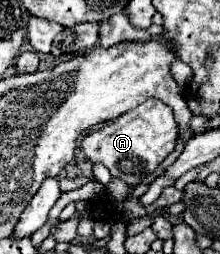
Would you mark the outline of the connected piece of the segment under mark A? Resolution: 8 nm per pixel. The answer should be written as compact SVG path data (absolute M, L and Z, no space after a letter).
M149 99L141 103L135 111L123 113L113 121L107 121L103 127L81 139L81 151L87 161L103 163L113 177L137 185L143 177L153 173L159 163L175 149L177 143L177 123L173 119L173 111L157 99Z

